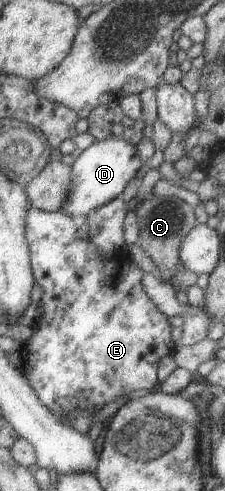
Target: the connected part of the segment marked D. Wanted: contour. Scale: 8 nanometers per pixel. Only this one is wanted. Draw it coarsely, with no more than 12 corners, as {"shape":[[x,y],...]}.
{"shape":[[122,138],[92,142],[71,166],[59,212],[76,219],[121,195],[141,166]]}

